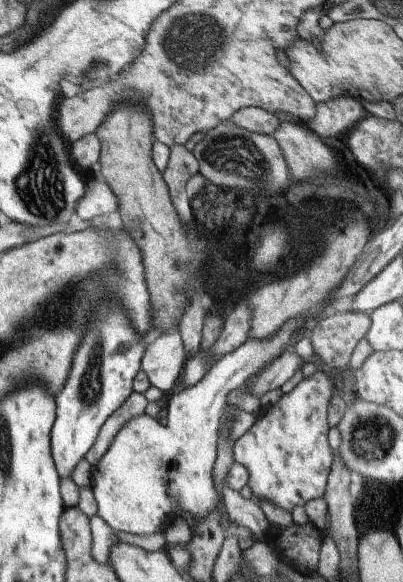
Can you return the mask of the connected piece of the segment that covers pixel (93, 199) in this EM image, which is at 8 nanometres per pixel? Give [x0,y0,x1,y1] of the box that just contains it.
[74,178,116,221]

